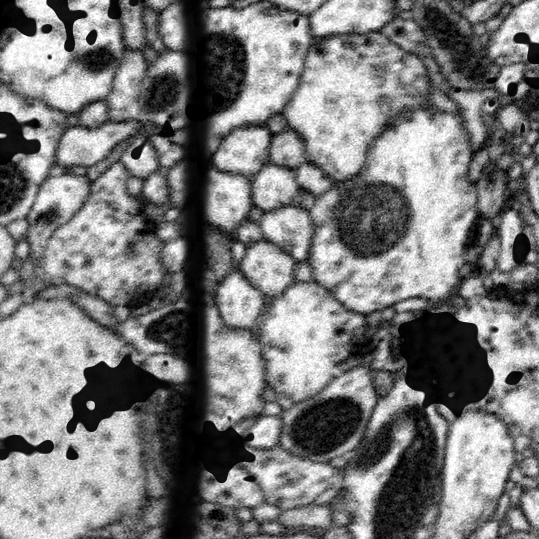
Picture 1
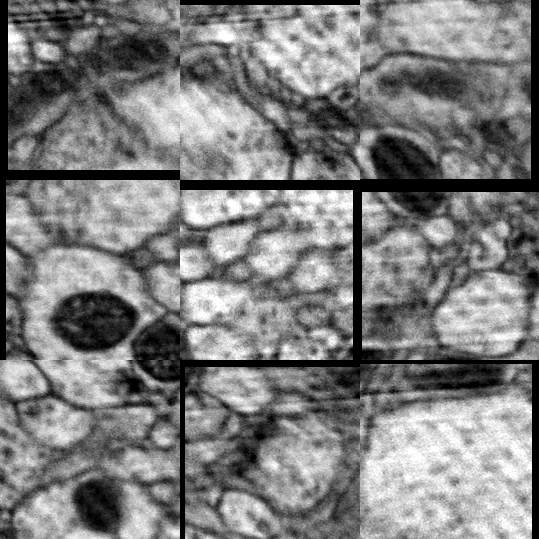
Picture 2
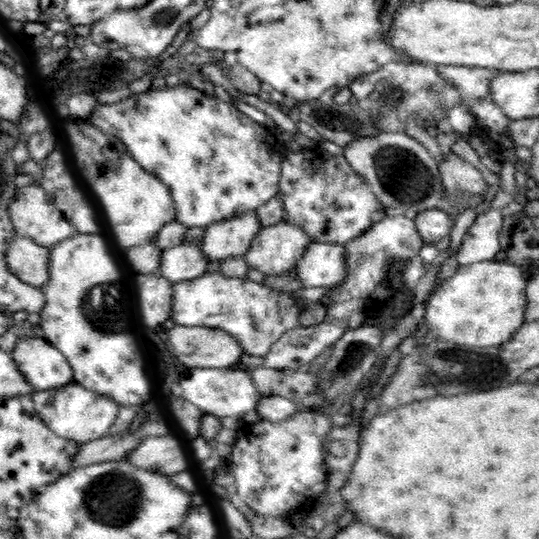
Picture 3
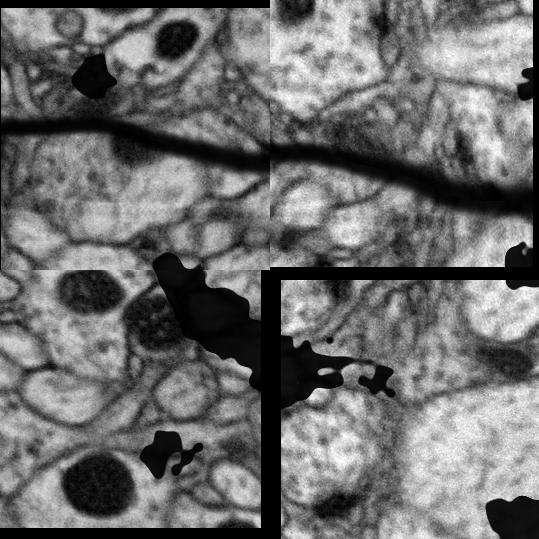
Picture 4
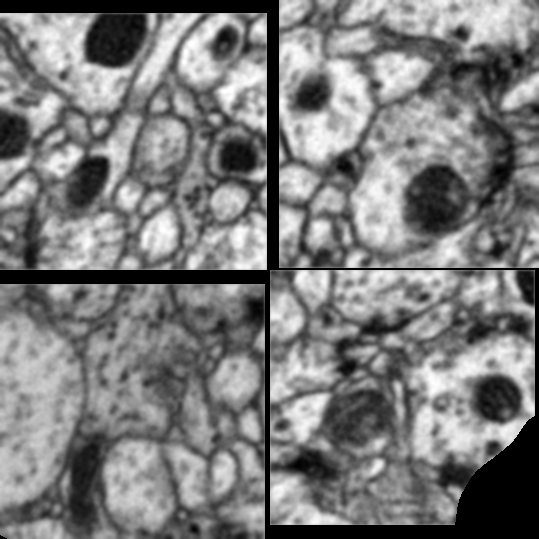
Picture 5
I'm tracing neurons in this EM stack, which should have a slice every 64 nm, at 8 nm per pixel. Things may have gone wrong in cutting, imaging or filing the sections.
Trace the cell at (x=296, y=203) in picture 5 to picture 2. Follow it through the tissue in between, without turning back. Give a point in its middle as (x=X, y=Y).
(x=172, y=284)

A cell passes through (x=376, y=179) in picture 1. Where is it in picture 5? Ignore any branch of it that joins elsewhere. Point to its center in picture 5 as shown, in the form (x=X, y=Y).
(x=380, y=288)

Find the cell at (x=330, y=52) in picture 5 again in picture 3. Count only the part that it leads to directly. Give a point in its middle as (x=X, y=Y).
(x=29, y=261)

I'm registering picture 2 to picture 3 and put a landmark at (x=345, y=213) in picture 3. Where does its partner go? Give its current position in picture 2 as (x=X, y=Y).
(x=348, y=217)

